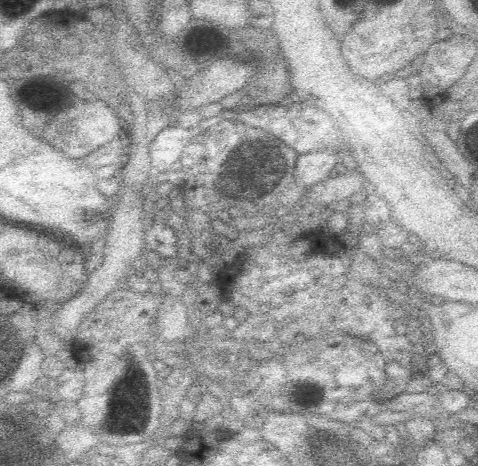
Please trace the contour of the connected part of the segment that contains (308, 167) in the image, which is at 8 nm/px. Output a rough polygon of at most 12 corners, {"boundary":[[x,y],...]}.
{"boundary":[[308,152],[298,158],[294,178],[314,186],[338,164],[336,152]]}

